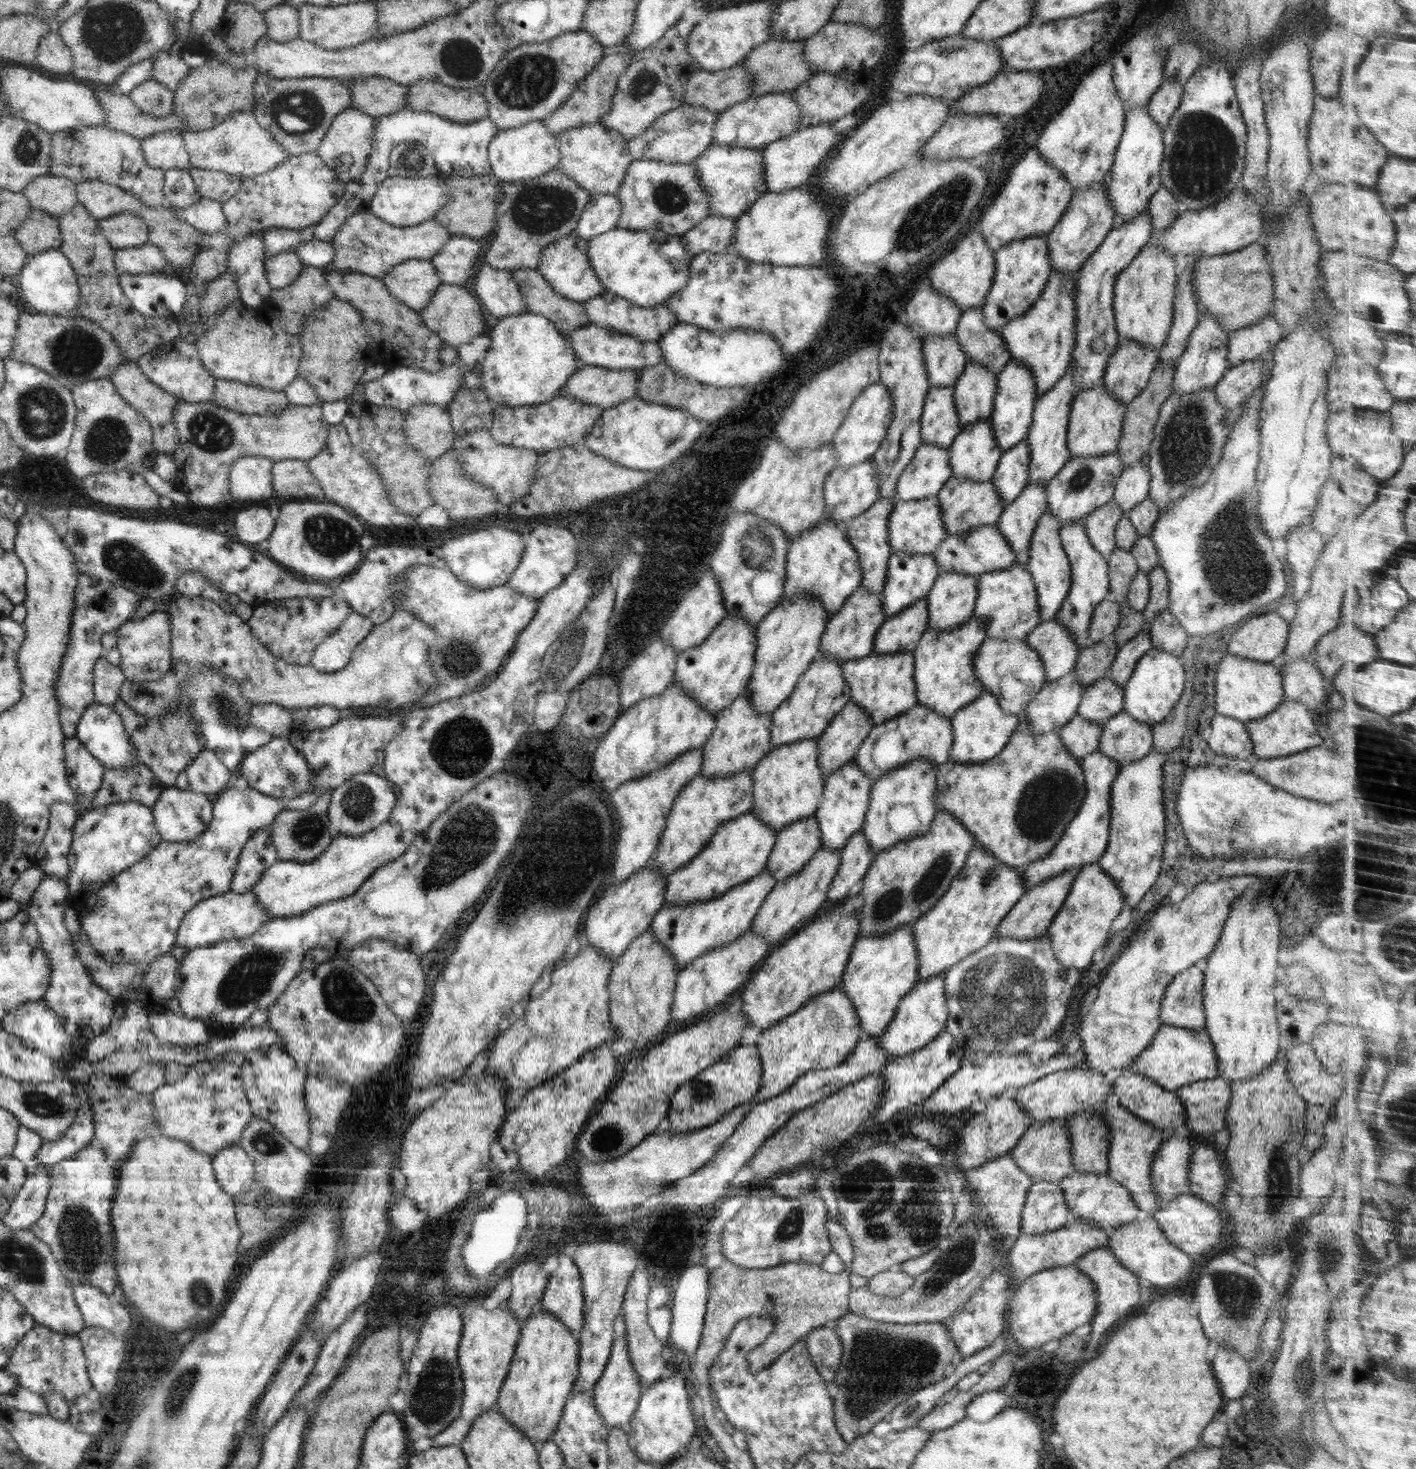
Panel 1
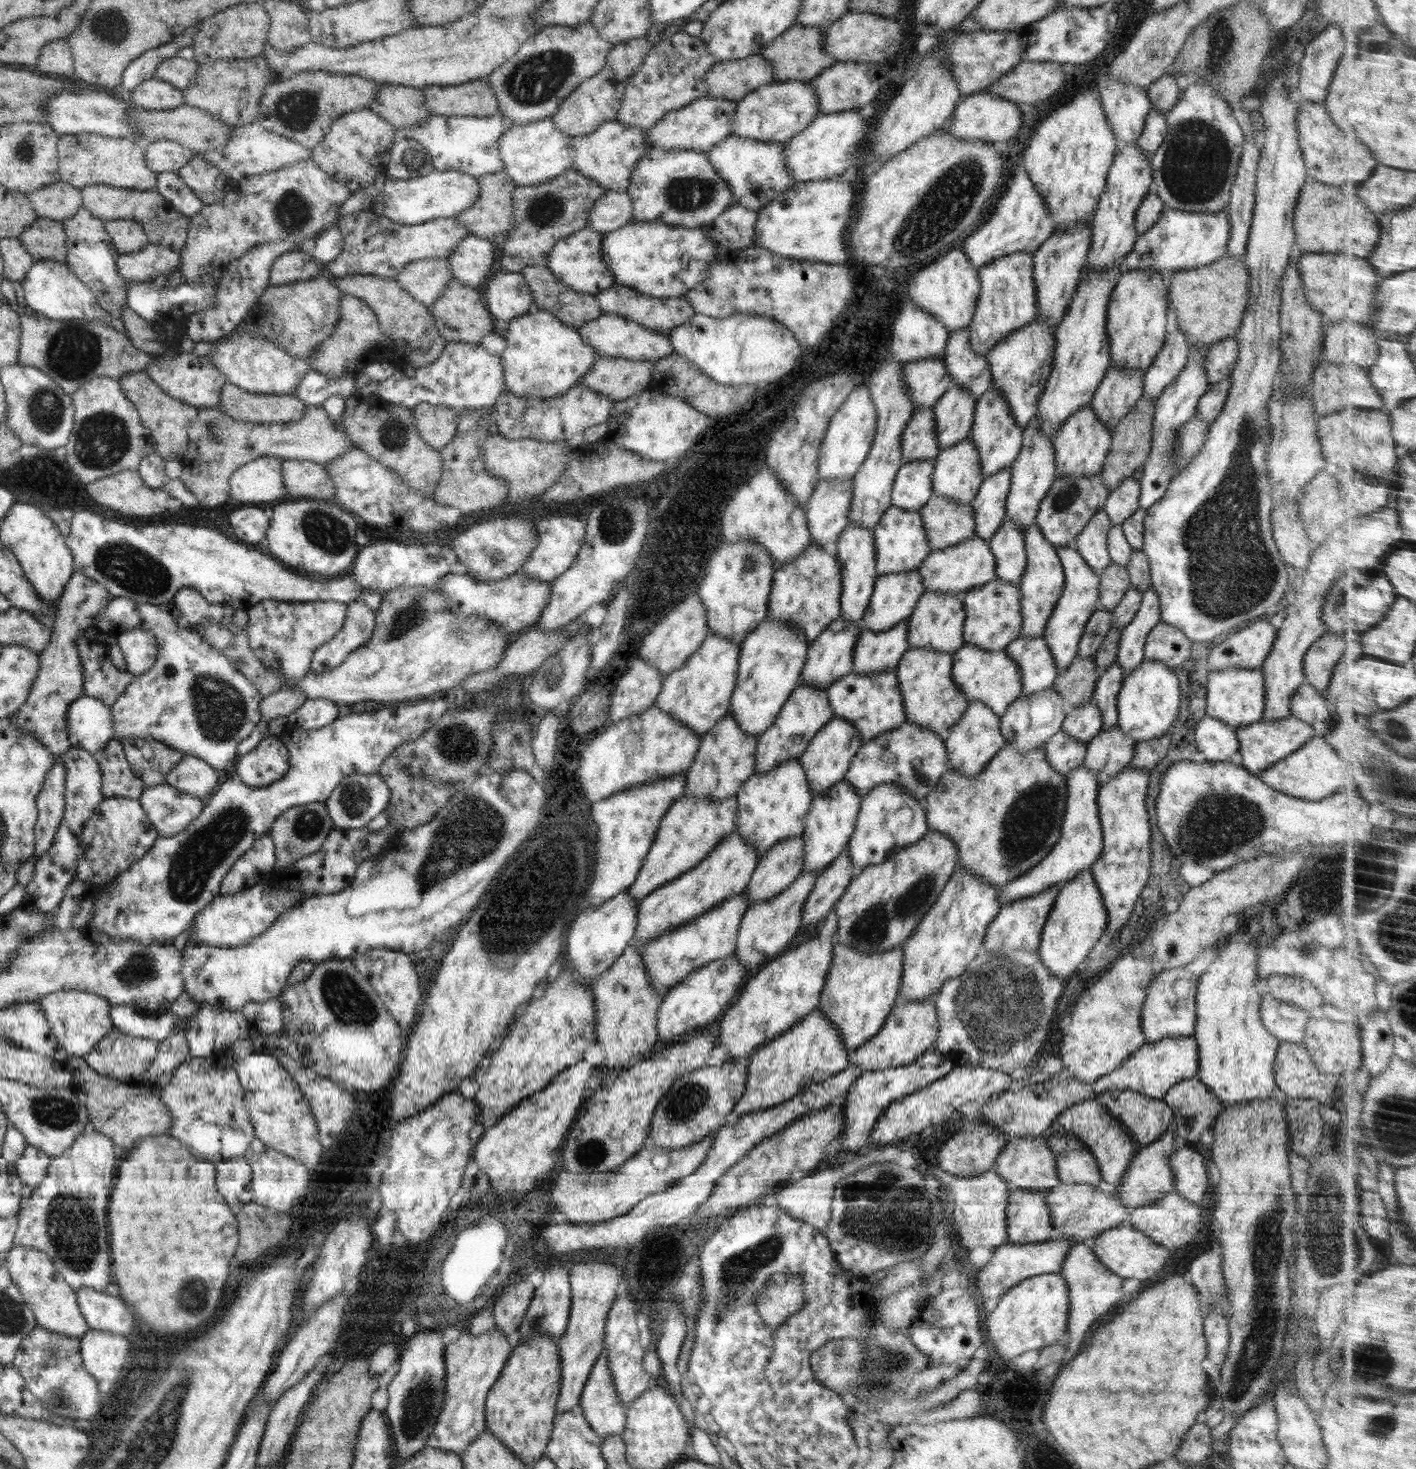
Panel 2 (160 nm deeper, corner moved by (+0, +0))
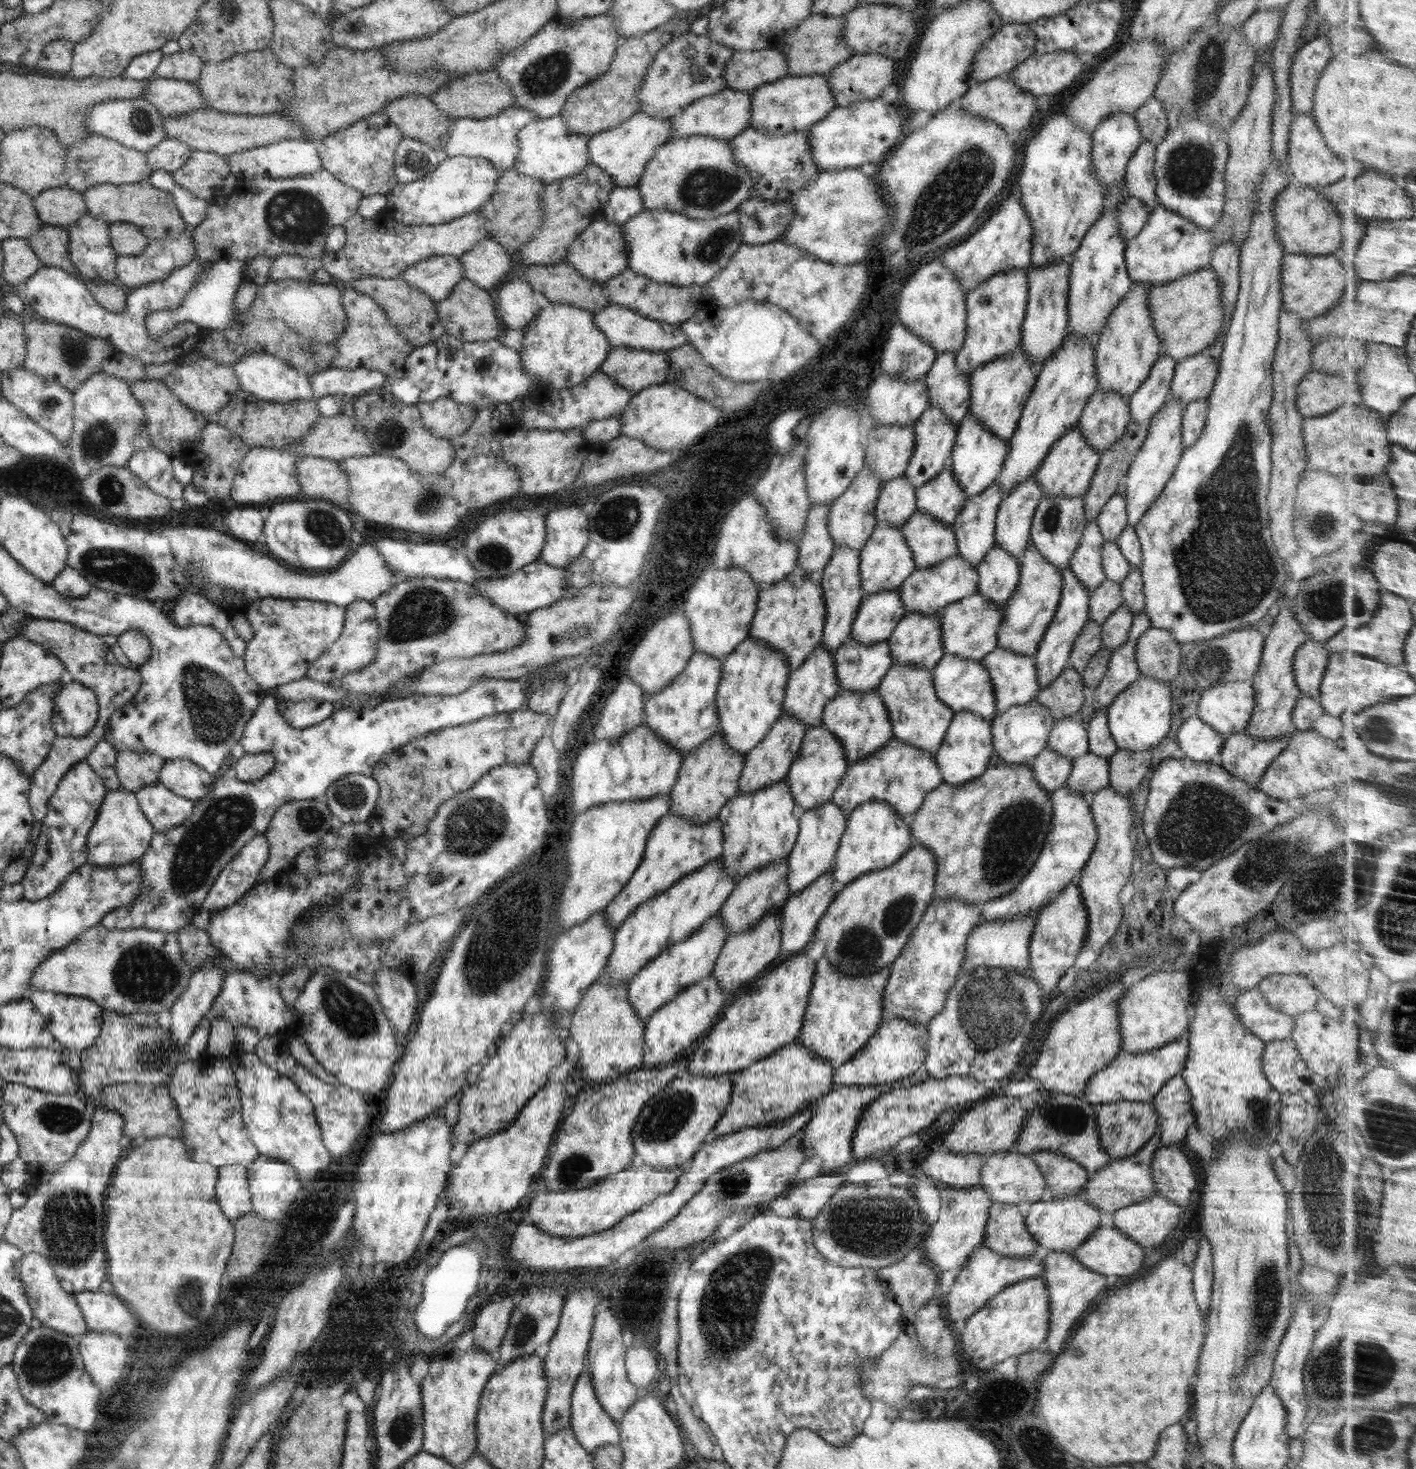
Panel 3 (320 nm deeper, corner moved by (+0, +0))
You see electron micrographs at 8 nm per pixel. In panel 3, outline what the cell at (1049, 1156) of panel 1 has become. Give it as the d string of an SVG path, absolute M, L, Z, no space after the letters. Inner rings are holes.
M1013 1149L1005 1152L990 1152L982 1162L982 1176L979 1184L994 1203L1020 1205L1024 1202L1038 1202L1047 1197L1046 1177L1033 1161L1031 1154L1022 1154Z

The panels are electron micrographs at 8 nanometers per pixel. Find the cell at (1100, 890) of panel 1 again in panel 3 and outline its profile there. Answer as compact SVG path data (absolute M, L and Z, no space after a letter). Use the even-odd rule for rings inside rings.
M1076 878L1069 882L1057 898L1041 907L1030 937L1029 970L1031 977L1046 993L1054 990L1060 977L1073 968L1074 961L1083 947L1088 932L1089 920L1078 881L1079 879Z

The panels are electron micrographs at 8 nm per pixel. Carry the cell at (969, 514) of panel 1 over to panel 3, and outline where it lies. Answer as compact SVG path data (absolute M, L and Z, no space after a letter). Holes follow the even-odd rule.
M917 510L902 524L902 534L914 555L916 569L932 567L957 554L957 540L952 524L944 524Z

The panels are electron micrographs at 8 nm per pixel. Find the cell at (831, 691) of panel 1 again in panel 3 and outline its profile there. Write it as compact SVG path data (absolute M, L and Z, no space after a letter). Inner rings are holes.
M783 711L779 719L772 725L766 736L744 757L744 768L739 778L739 794L748 794L754 790L770 786L783 780L791 767L793 760L799 755L801 740L808 726L798 720L793 714Z

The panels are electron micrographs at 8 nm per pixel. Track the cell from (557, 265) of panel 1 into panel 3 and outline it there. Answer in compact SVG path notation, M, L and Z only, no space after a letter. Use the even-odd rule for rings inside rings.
M599 218L590 223L571 243L562 261L570 263L584 278L604 284L609 278L628 268L627 246L623 225L615 225Z

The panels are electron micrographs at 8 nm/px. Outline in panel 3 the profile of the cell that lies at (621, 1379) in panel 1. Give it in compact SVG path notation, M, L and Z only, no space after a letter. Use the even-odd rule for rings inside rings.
M590 1370L578 1375L571 1394L570 1428L587 1452L606 1445L619 1444L619 1427L598 1402Z

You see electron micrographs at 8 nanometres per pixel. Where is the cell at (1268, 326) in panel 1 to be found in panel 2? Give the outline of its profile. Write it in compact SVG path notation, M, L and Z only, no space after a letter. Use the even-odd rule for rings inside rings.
M1228 337L1222 341L1209 345L1205 354L1204 367L1209 386L1222 382L1231 374L1238 358L1238 343L1235 337Z

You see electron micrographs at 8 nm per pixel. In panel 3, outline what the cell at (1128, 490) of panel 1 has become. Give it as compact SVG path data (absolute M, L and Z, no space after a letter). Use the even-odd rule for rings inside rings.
M1116 492L1105 502L1101 513L1095 518L1105 542L1117 540L1127 525L1127 514L1124 494Z

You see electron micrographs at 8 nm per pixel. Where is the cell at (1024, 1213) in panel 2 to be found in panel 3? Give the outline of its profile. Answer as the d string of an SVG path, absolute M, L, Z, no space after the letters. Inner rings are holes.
M992 1203L981 1246L1010 1258L1032 1255L1039 1244L1032 1238L1018 1205Z

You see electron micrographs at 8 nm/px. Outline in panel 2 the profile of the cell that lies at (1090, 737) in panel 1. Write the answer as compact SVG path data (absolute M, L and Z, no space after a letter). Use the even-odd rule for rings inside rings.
M1063 730L1051 736L1042 747L1050 766L1053 766L1053 769L1057 770L1062 776L1067 775L1075 768L1081 767L1087 753L1086 742L1072 738Z

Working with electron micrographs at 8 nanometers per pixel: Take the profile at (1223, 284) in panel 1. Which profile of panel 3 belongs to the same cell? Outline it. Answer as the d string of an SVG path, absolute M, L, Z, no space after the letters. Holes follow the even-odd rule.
M1210 266L1181 275L1169 283L1151 286L1148 304L1156 334L1166 344L1165 354L1175 358L1177 362L1204 352L1221 333L1221 283Z

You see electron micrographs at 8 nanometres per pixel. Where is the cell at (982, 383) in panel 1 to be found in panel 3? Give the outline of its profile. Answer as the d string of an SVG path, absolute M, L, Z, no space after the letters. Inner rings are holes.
M929 406L913 424L913 431L916 446L902 475L905 475L911 485L917 489L922 483L940 474L948 465L955 445L957 427L939 408Z

